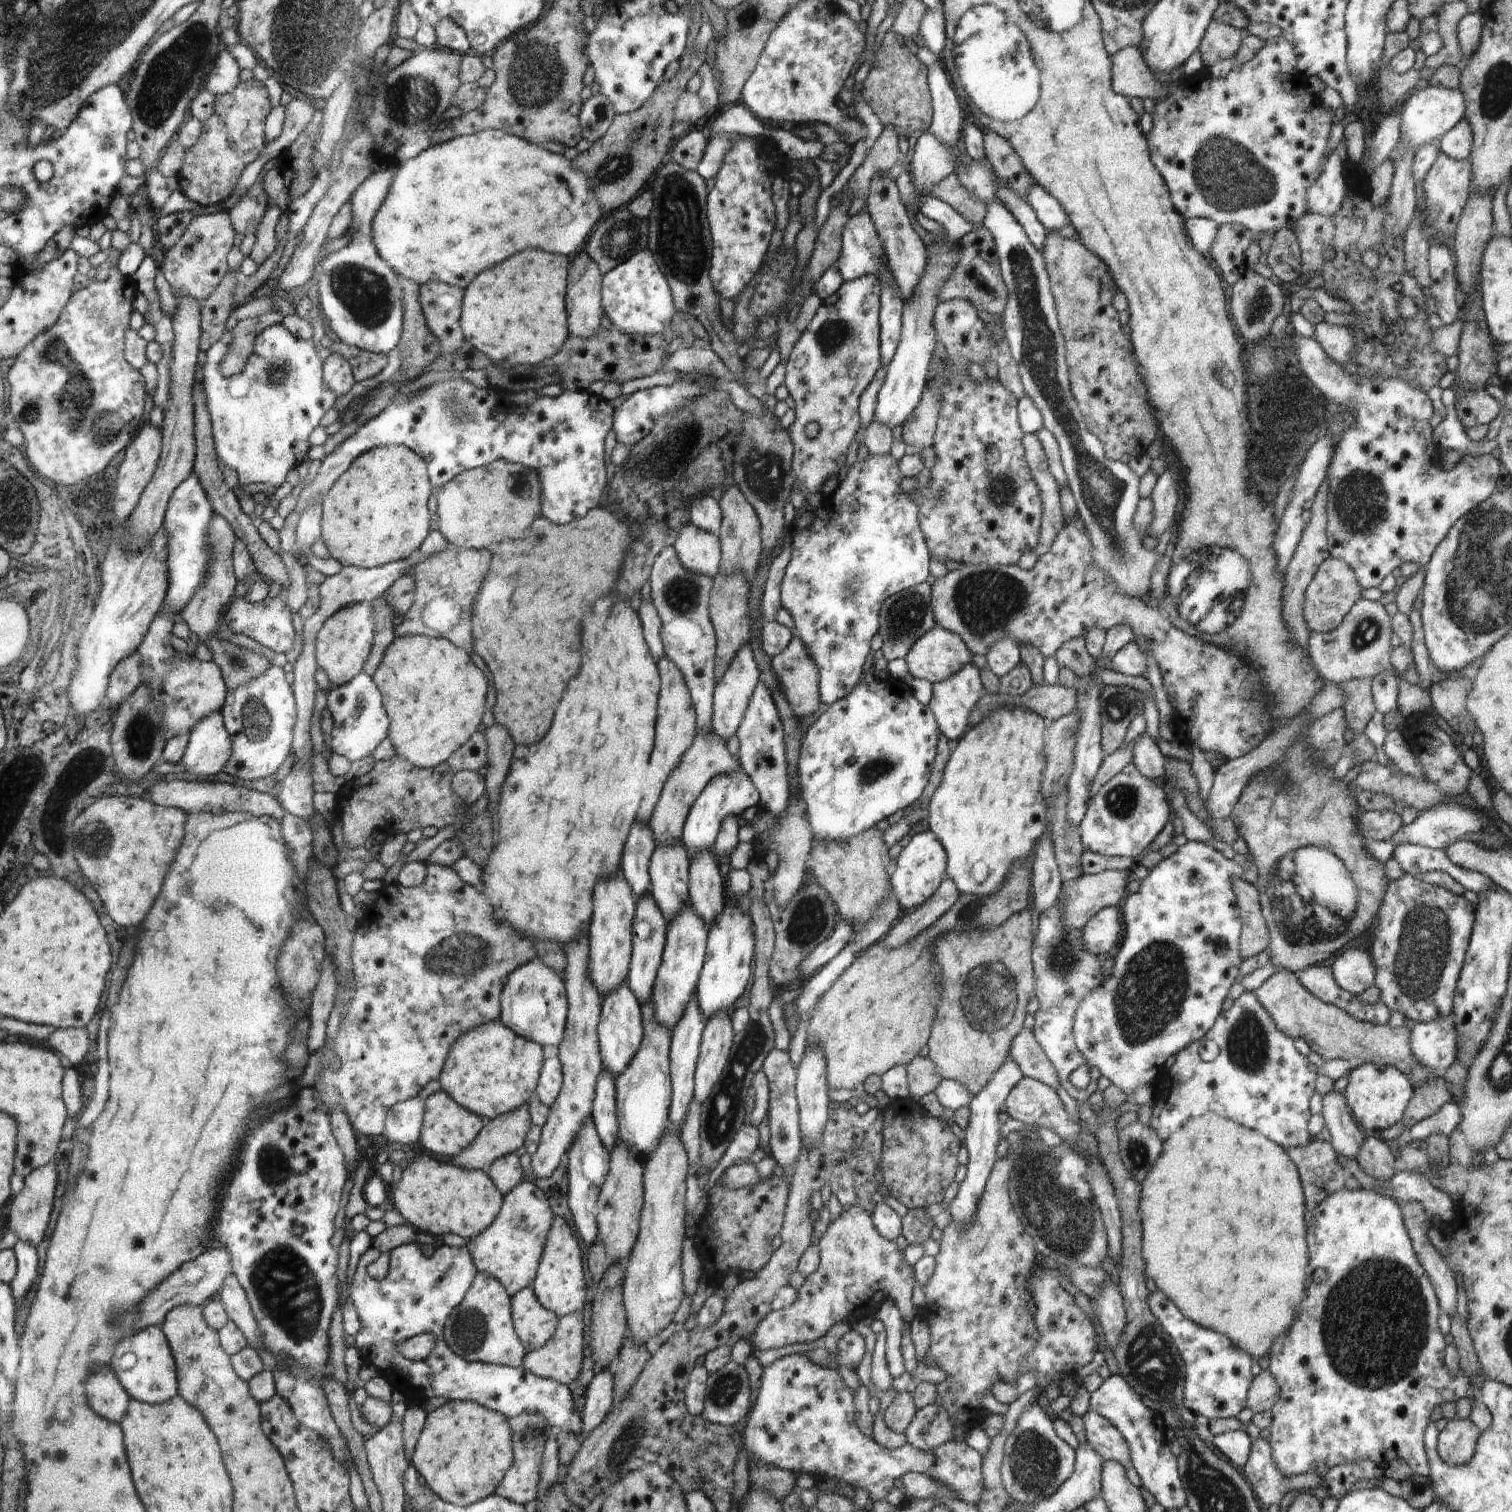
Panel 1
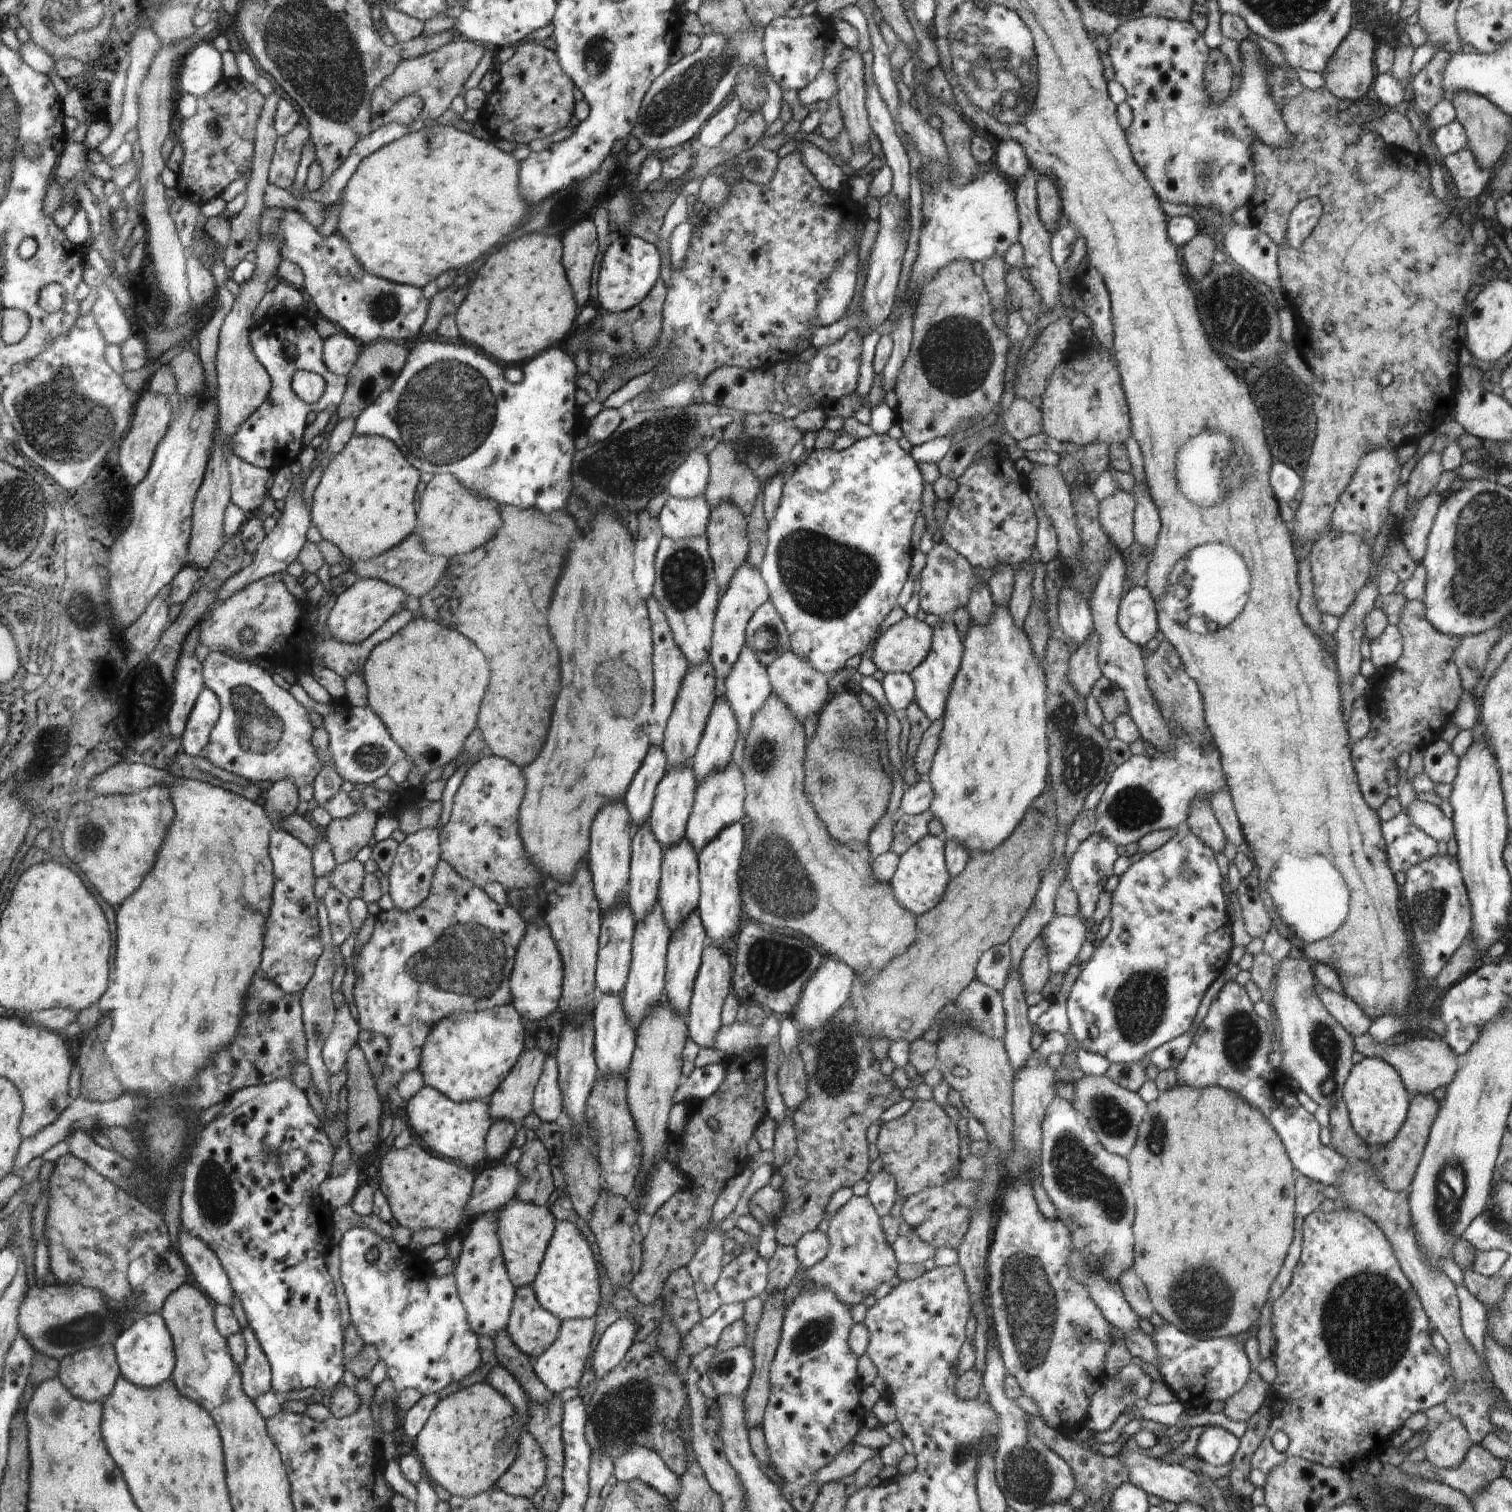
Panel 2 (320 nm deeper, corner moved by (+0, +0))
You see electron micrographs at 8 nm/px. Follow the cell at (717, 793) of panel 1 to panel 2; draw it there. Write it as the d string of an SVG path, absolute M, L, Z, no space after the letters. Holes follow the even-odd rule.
M715 698L696 752L691 758L698 782L716 771L723 770L732 762L731 756L738 730L739 725L730 703L726 698Z

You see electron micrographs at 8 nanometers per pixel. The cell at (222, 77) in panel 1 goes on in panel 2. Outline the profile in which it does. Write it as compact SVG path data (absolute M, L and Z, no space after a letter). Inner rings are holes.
M198 42L187 56L182 58L177 72L179 94L208 96L225 76L223 52L214 44Z

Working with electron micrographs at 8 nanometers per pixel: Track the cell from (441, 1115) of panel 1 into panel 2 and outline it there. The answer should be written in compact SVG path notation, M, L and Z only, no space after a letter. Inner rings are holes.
M424 1085L404 1106L403 1116L420 1140L445 1159L459 1160L469 1167L486 1158L484 1136L490 1132L490 1114L483 1100L457 1103L435 1088Z

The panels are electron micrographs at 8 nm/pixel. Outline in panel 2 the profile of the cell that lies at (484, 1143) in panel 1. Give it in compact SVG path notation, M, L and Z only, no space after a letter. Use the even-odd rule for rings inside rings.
M538 1047L528 1049L526 1054L520 1056L520 1060L516 1062L504 1083L488 1099L494 1120L506 1119L520 1123L526 1116L534 1112L535 1087L538 1086L539 1079L543 1074L546 1058L546 1055Z

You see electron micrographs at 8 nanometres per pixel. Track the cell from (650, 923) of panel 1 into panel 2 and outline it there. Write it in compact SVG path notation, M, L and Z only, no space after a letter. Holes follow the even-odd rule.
M647 822L636 829L632 838L626 902L637 922L646 919L658 904L662 847Z

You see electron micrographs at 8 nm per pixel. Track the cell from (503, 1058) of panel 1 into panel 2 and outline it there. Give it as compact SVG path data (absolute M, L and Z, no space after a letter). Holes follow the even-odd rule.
M512 1004L485 1011L456 1011L432 1028L418 1070L426 1085L457 1103L486 1101L523 1055L524 1026Z

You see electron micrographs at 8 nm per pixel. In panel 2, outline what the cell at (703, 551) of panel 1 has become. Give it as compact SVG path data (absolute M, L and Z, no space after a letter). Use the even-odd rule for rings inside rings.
M705 495L685 499L668 497L657 519L664 537L687 539L706 534L711 511Z

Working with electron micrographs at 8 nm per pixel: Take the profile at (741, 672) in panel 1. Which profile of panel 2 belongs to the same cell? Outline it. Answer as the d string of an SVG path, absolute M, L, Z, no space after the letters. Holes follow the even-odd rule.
M747 563L736 570L730 586L719 596L715 619L713 622L713 635L711 638L710 662L716 669L716 676L726 680L734 668L746 642L747 624L753 618L754 612L769 599L767 583L762 572Z

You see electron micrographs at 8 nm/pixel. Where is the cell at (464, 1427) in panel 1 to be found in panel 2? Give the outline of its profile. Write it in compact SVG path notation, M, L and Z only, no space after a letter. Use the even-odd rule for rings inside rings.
M482 1381L458 1389L457 1392L440 1399L418 1433L415 1448L419 1458L422 1458L424 1470L434 1482L438 1482L452 1495L469 1499L495 1488L496 1481L510 1468L518 1448L506 1448L506 1446L512 1446L518 1442L522 1423L519 1413L515 1411L515 1405L491 1384Z

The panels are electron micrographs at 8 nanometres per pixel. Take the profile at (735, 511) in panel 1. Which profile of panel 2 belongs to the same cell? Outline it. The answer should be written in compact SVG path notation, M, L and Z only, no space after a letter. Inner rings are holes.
M734 440L718 443L707 456L709 462L709 481L705 490L705 499L712 509L722 502L732 501L739 505L746 516L750 516L756 500L762 494L762 484L759 478L747 464L737 459Z

